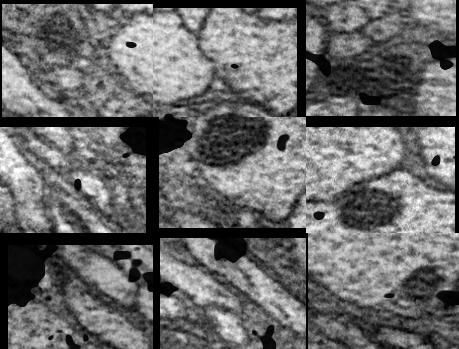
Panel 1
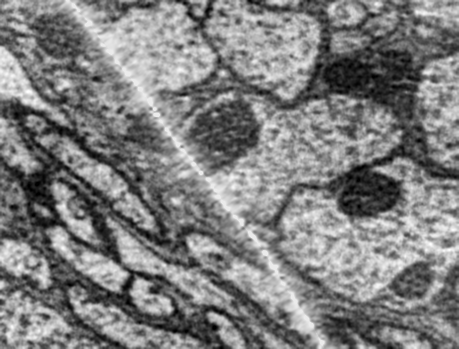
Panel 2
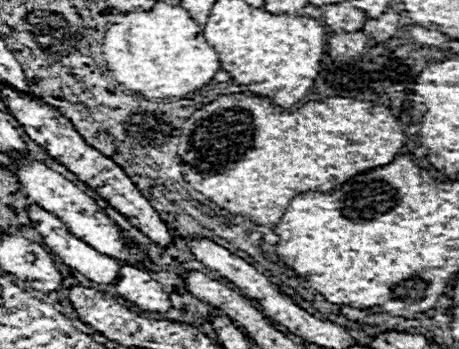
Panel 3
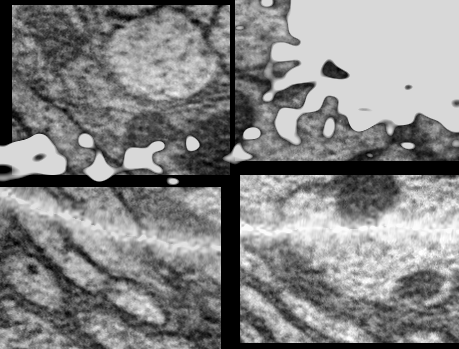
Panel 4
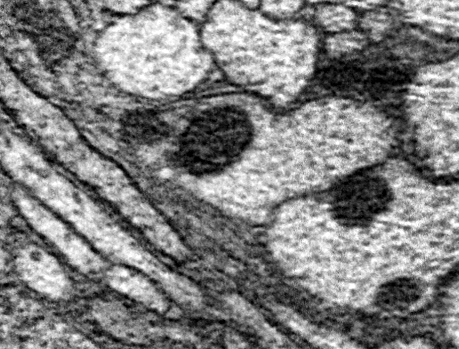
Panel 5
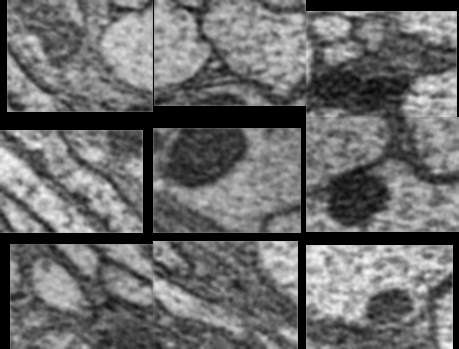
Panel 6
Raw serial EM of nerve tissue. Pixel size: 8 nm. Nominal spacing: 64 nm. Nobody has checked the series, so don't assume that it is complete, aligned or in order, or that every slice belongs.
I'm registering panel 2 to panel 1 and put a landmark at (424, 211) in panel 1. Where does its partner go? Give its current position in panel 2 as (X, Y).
(426, 196)

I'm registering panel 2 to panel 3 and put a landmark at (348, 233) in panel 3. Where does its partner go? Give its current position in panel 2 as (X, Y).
(345, 228)

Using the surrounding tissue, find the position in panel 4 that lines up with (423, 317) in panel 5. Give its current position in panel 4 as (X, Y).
(439, 311)

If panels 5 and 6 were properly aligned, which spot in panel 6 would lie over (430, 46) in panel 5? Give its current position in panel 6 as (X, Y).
(428, 56)

